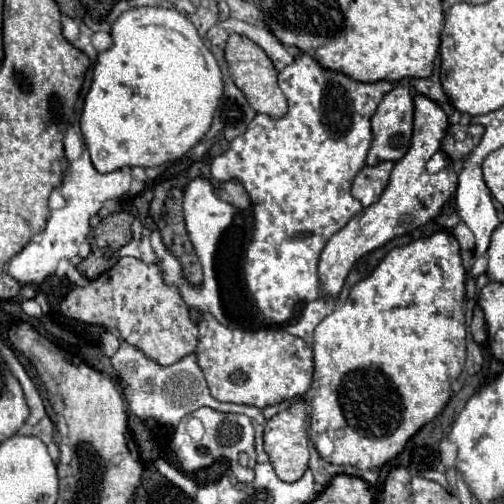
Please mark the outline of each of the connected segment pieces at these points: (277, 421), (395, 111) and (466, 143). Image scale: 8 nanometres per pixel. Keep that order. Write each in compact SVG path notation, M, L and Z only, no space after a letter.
M298 399L294 401L288 409L280 411L278 415L274 415L266 427L264 427L264 451L270 457L270 463L276 471L276 475L282 481L298 481L304 471L308 469L308 431L306 431L306 419L308 419L308 411L306 411L306 401Z
M394 87L390 93L384 95L384 99L380 101L374 117L372 117L372 147L368 151L366 163L368 165L378 165L382 161L398 161L406 155L408 147L410 147L410 137L412 137L412 111L414 111L414 103L412 103L412 93L406 87Z
M450 125L444 141L442 141L442 151L448 153L448 157L452 161L460 161L464 159L464 155L470 155L472 149L480 143L484 135L484 127L482 125Z

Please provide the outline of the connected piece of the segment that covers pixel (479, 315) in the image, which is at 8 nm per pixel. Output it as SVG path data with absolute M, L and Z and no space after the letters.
M478 305L474 307L474 315L472 315L470 329L472 329L472 337L474 337L478 343L484 343L484 341L486 341L486 337L488 337L486 321L484 321L484 313L480 311L480 307L478 307Z

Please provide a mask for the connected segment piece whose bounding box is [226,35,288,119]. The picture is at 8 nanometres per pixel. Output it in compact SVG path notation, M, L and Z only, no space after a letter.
M230 35L228 43L226 43L226 61L228 61L228 67L230 67L232 81L246 95L250 107L256 113L266 113L274 119L280 119L282 115L286 115L286 109L288 109L286 107L286 97L284 97L284 93L280 91L280 87L276 83L278 71L274 69L270 57L256 43L252 43L244 35Z

